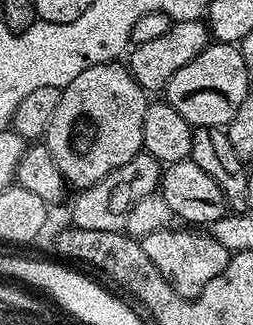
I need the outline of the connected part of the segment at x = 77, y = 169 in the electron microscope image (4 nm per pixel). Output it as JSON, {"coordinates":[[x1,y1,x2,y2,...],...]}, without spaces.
{"coordinates":[[121,65,89,66,61,90,61,102,57,102,53,122,49,122,45,143,72,189,93,186,117,166,125,166,143,147,141,122,145,122,149,96,132,78,130,67]]}

